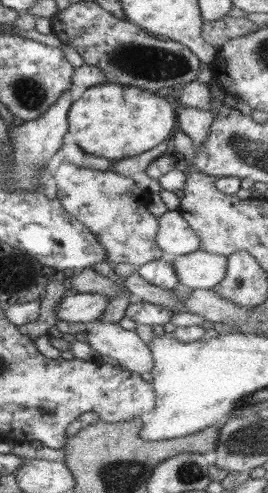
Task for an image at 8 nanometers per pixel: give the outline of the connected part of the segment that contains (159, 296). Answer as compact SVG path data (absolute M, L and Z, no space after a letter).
M134 272L130 276L123 278L123 286L125 286L132 295L144 302L160 305L161 307L173 310L176 302L179 301L173 290L166 290L159 286L154 286L146 282L141 276Z

